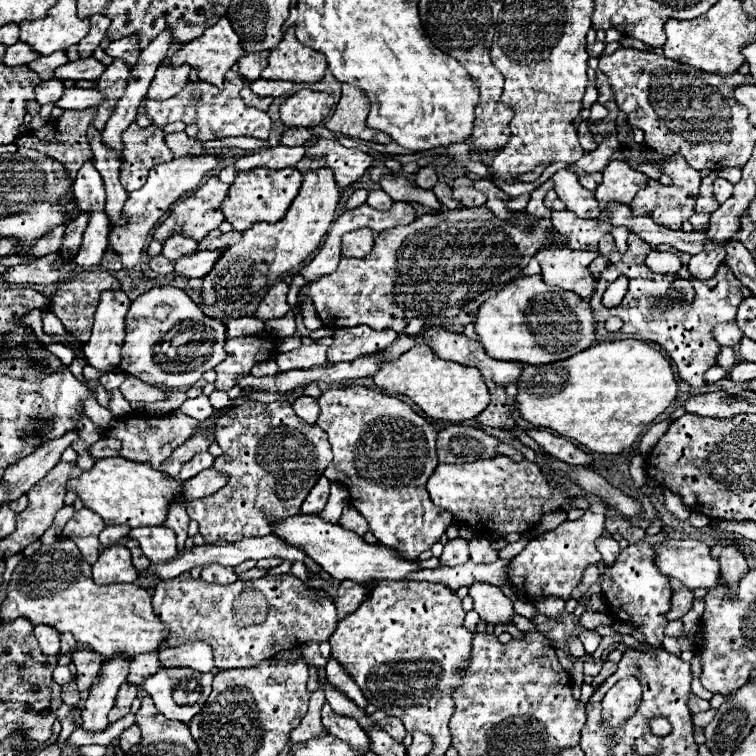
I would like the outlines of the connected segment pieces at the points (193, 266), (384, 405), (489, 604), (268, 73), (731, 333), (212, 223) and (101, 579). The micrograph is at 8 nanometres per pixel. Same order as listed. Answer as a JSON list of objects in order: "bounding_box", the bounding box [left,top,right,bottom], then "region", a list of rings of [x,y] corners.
[{"bounding_box":[174,250,220,278],"region":[[[214,250],[214,252],[194,252],[192,256],[180,256],[180,260],[174,262],[174,272],[180,274],[180,276],[186,276],[186,278],[204,278],[210,268],[214,266],[214,262],[218,260],[220,252]]]},{"bounding_box":[316,386,452,560],"region":[[[350,386],[338,390],[326,390],[320,398],[320,416],[316,424],[328,434],[334,452],[332,464],[324,470],[330,482],[340,482],[350,492],[350,504],[368,520],[370,532],[380,544],[396,548],[408,560],[416,560],[420,552],[430,550],[430,546],[440,540],[446,528],[452,524],[452,514],[448,510],[436,508],[428,496],[426,482],[438,466],[436,458],[436,428],[416,414],[410,404],[398,396],[384,394],[382,390],[370,390],[364,386]]]},{"bounding_box":[470,584,514,626],"region":[[[472,584],[470,596],[474,598],[474,610],[490,626],[512,624],[514,606],[508,596],[492,584]]]},{"bounding_box":[262,26,326,82],"region":[[[290,26],[282,42],[270,52],[268,66],[262,78],[268,80],[292,80],[292,82],[318,82],[326,70],[324,54],[300,44]]]},{"bounding_box":[712,322,744,348],"region":[[[736,322],[716,324],[716,328],[712,330],[712,334],[714,334],[714,338],[716,338],[716,342],[720,346],[732,346],[732,348],[736,348],[738,342],[740,342],[740,338],[744,336],[742,330],[736,326]]]},{"bounding_box":[154,176,228,242],"region":[[[216,176],[208,178],[192,196],[174,204],[170,216],[156,228],[154,238],[166,240],[170,234],[182,232],[184,236],[200,242],[224,220],[220,206],[226,192],[228,184],[220,182]]]},{"bounding_box":[92,544,138,584],"region":[[[114,544],[104,548],[100,558],[92,566],[92,578],[96,584],[136,582],[138,572],[132,564],[130,550],[124,544]]]}]

